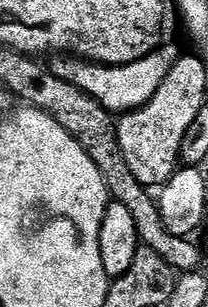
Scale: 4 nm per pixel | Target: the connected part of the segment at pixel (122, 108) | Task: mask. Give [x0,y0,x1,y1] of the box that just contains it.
[48,45,181,113]

